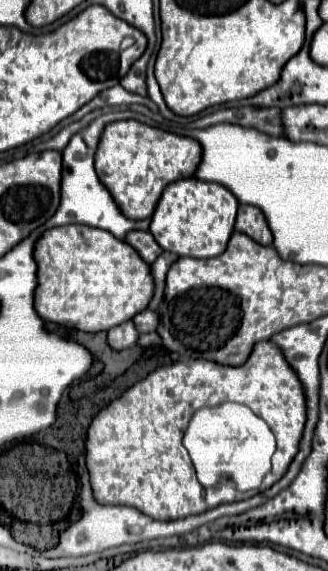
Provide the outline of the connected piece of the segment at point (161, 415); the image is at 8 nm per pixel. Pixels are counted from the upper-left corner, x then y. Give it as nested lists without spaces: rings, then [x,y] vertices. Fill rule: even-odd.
[[[268,340],[268,342],[258,342],[252,348],[248,362],[242,366],[232,368],[232,366],[222,366],[210,360],[176,362],[172,366],[162,366],[154,370],[144,380],[130,386],[122,396],[108,402],[92,418],[88,432],[86,432],[86,454],[84,456],[86,456],[86,470],[90,474],[90,486],[92,486],[92,494],[96,502],[132,506],[140,510],[142,514],[152,516],[154,520],[174,520],[174,518],[186,518],[192,514],[206,512],[226,502],[252,498],[256,492],[236,492],[236,488],[228,488],[226,484],[220,484],[216,488],[204,488],[202,484],[198,484],[188,450],[182,444],[182,436],[194,412],[210,404],[222,404],[226,400],[240,402],[252,408],[252,412],[264,418],[264,422],[270,426],[270,430],[276,436],[278,448],[272,456],[272,470],[264,478],[264,484],[260,490],[270,488],[276,480],[280,480],[280,476],[284,476],[288,464],[292,462],[292,456],[296,456],[298,452],[300,436],[302,436],[304,422],[306,422],[306,398],[304,398],[304,390],[302,390],[298,376],[288,366],[278,346]]]

